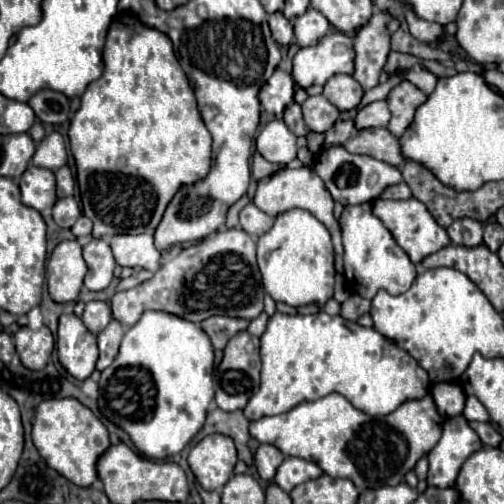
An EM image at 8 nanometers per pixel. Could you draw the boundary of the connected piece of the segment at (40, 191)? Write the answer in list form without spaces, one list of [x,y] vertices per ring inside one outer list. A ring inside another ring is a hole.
[[[30,165],[20,177],[22,203],[36,211],[48,209],[56,203],[56,181],[50,169]]]

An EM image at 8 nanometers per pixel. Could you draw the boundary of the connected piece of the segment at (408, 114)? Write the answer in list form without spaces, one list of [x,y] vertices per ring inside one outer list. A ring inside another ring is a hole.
[[[402,81],[398,87],[394,87],[388,95],[388,105],[392,119],[388,123],[388,131],[394,137],[402,137],[402,133],[408,129],[408,125],[414,119],[414,111],[426,101],[428,97],[414,87],[410,81]]]

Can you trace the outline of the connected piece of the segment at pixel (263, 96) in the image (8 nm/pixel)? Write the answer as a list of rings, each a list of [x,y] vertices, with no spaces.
[[[274,71],[274,75],[260,87],[260,105],[274,117],[282,117],[288,103],[294,101],[294,79],[286,71]]]

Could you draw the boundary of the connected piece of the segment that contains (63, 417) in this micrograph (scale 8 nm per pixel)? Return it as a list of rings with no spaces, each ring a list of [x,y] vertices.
[[[50,399],[36,407],[32,439],[42,459],[78,487],[90,487],[98,479],[96,463],[110,447],[108,429],[78,399]]]

